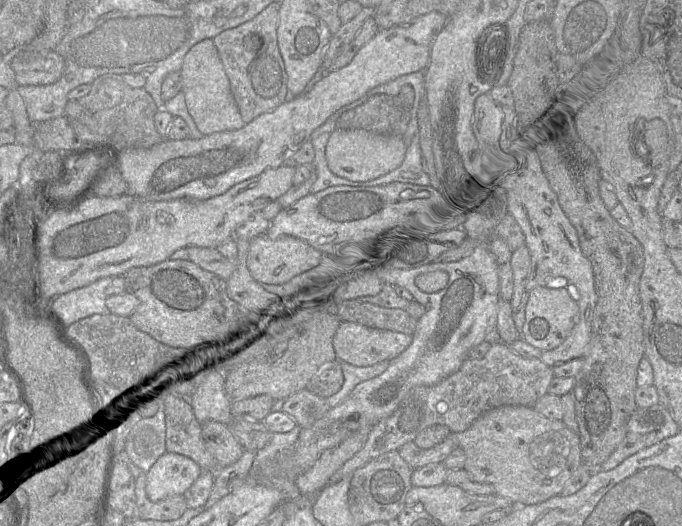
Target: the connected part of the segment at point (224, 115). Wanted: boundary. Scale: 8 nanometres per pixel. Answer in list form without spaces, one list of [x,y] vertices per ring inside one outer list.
[[[204,39],[189,49],[183,60],[180,80],[187,110],[204,136],[238,130],[245,125],[213,39]]]

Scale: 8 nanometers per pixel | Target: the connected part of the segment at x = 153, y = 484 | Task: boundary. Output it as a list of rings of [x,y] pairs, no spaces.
[[[166,452],[146,472],[146,494],[153,502],[184,495],[203,471],[191,458]]]

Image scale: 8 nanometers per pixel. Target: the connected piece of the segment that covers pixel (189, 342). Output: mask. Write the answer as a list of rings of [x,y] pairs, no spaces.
[[[167,259],[149,267],[135,267],[123,277],[127,292],[133,294],[139,304],[130,315],[133,325],[155,340],[185,350],[202,346],[221,346],[234,333],[235,327],[246,310],[227,294],[227,281],[202,269],[190,260]]]

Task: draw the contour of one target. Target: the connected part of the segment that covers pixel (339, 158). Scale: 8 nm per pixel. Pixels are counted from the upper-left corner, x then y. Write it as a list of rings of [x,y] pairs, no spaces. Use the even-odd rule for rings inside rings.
[[[335,129],[330,134],[326,157],[330,170],[351,181],[369,181],[397,169],[407,146],[402,137],[374,134],[362,129]]]

